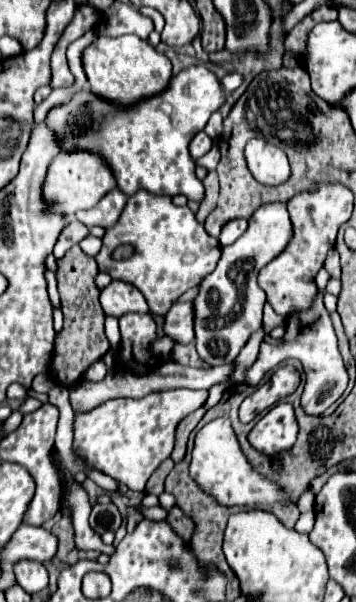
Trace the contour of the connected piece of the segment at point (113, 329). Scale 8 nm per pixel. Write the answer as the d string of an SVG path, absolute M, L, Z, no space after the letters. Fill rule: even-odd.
M105 316L105 334L108 338L111 348L118 349L120 346L121 335L119 330L118 319L112 316Z

